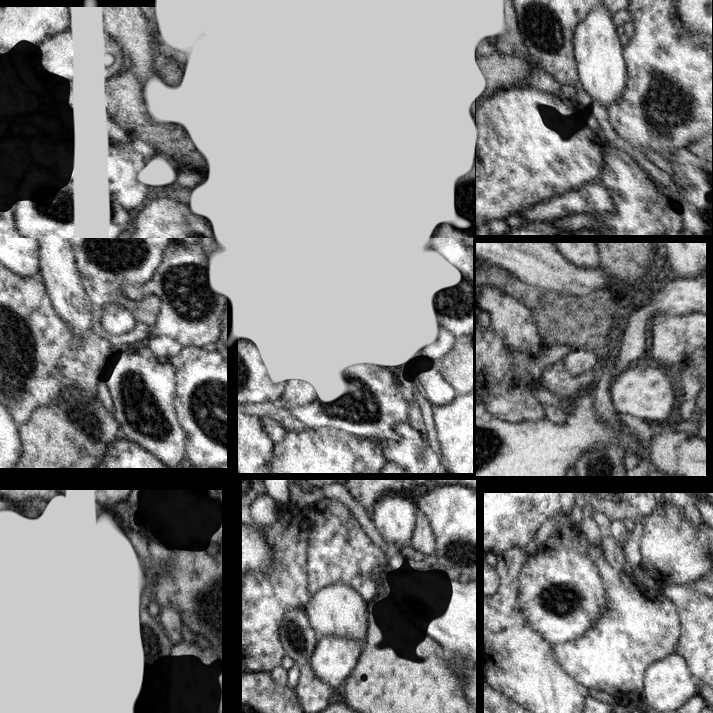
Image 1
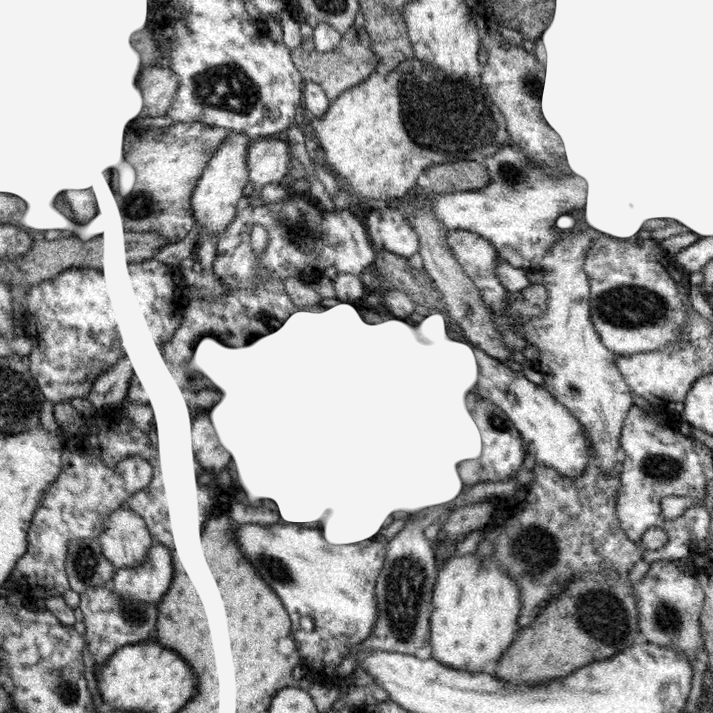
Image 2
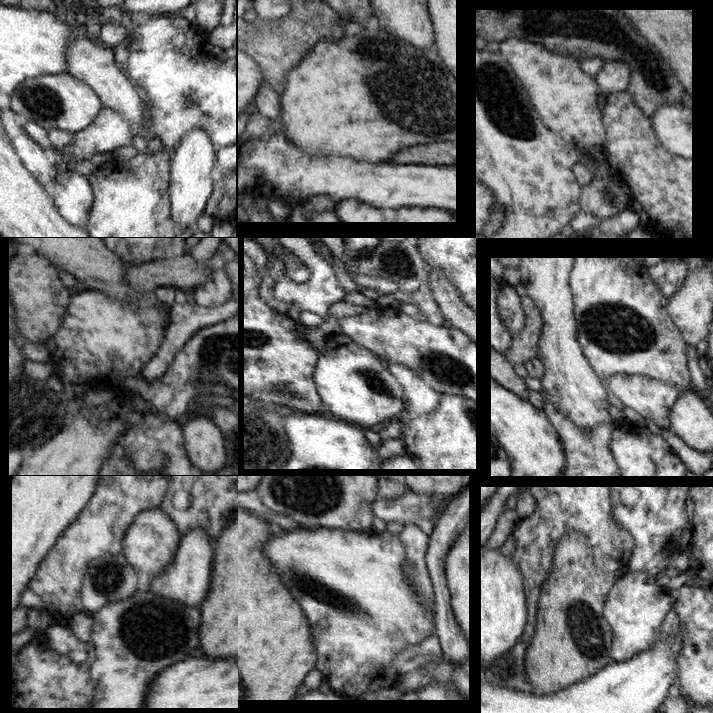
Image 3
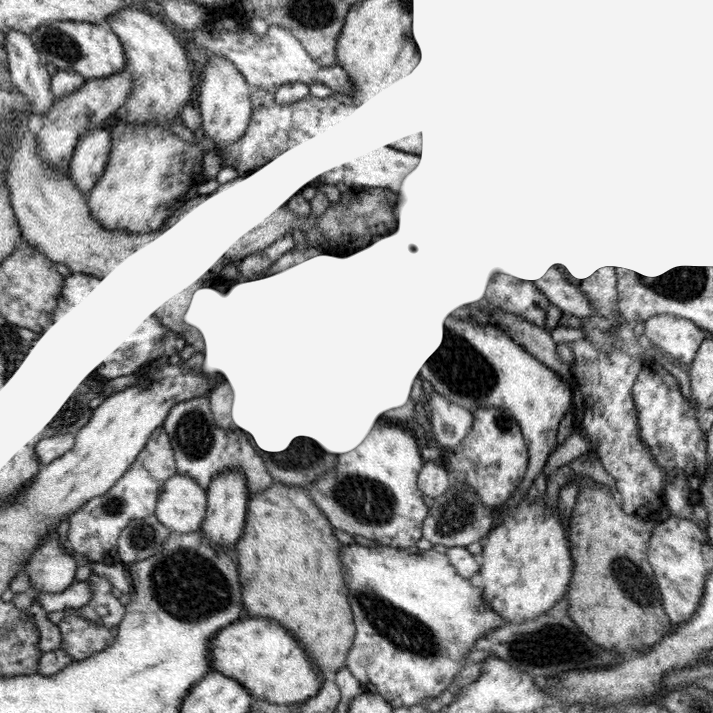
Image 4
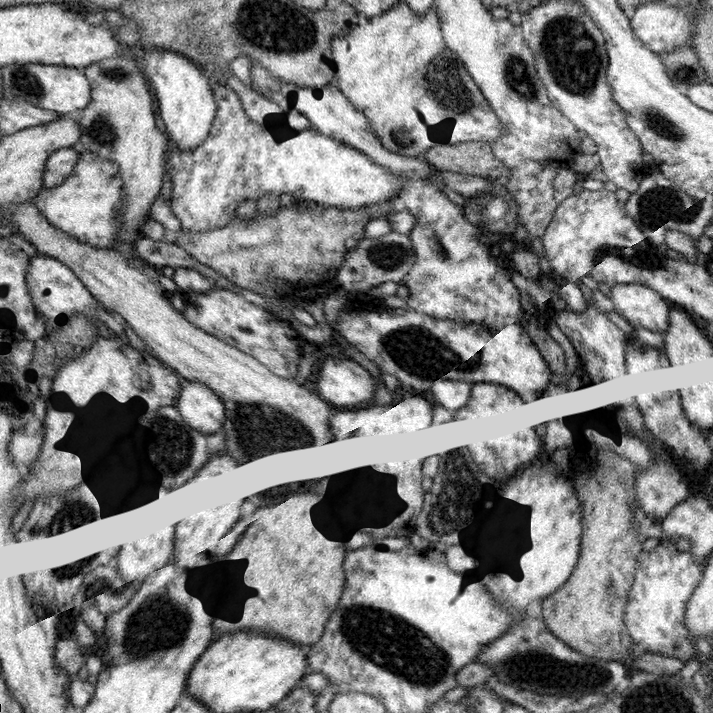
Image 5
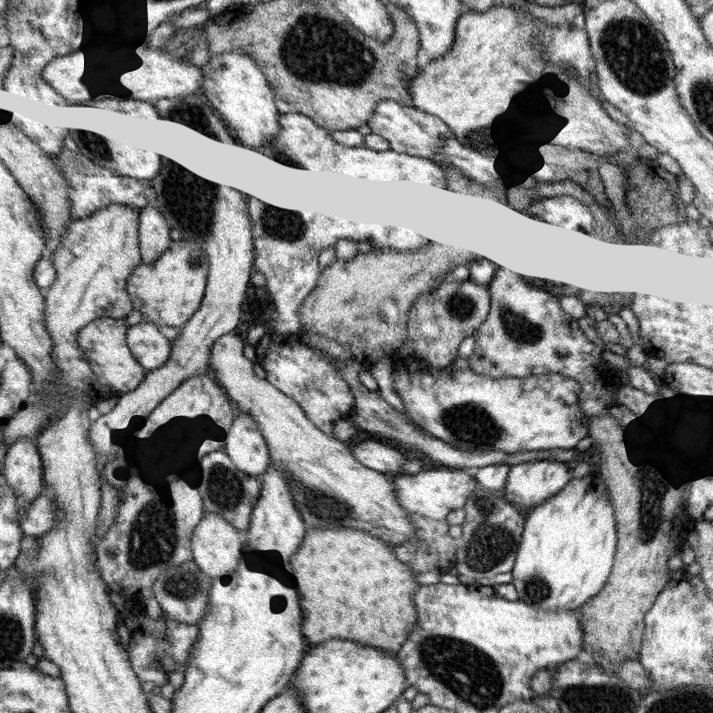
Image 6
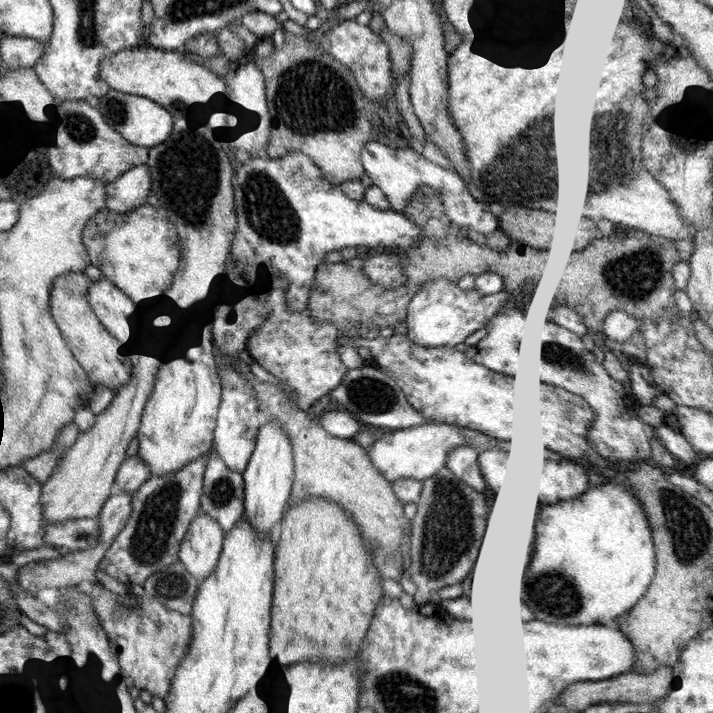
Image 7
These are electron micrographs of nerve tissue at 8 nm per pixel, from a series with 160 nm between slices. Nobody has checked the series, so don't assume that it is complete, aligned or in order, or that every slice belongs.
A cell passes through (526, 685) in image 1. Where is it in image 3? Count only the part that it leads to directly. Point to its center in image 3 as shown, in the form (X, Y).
(531, 171)

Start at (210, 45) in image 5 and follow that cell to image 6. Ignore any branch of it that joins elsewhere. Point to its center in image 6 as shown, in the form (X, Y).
(322, 63)

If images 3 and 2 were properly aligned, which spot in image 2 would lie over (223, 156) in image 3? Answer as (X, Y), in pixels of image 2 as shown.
(273, 142)

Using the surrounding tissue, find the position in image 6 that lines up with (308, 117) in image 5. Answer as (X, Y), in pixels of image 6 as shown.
(378, 139)

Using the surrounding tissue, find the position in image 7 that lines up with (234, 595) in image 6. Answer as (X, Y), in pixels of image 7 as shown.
(208, 609)

